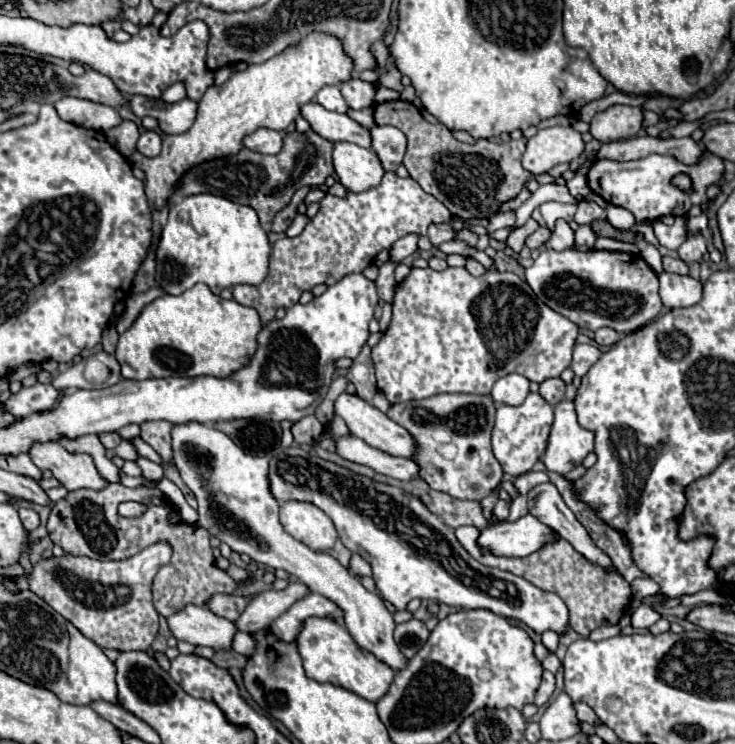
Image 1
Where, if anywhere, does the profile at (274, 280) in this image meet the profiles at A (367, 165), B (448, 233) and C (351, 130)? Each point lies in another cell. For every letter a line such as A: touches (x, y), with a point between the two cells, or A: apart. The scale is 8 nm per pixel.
A: touches (368, 188)
B: touches (435, 223)
C: apart

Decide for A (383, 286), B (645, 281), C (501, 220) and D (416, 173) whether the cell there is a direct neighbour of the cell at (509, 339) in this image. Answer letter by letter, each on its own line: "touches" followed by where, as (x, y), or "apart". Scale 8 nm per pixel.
A: touches (394, 293)
B: touches (549, 306)
C: apart
D: apart

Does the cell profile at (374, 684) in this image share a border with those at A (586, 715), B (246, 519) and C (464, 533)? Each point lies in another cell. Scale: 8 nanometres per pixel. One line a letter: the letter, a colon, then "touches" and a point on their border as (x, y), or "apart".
A: apart
B: touches (368, 650)
C: apart

